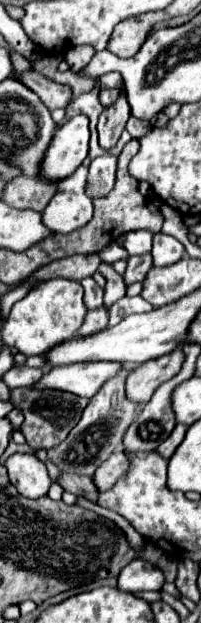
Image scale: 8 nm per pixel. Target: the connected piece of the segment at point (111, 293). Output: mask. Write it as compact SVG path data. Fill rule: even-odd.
M101 264L99 266L99 272L107 278L107 286L105 286L105 306L109 308L111 306L111 302L117 302L119 298L123 298L125 296L125 292L127 292L127 284L123 282L123 276L121 274L117 274L109 264Z

